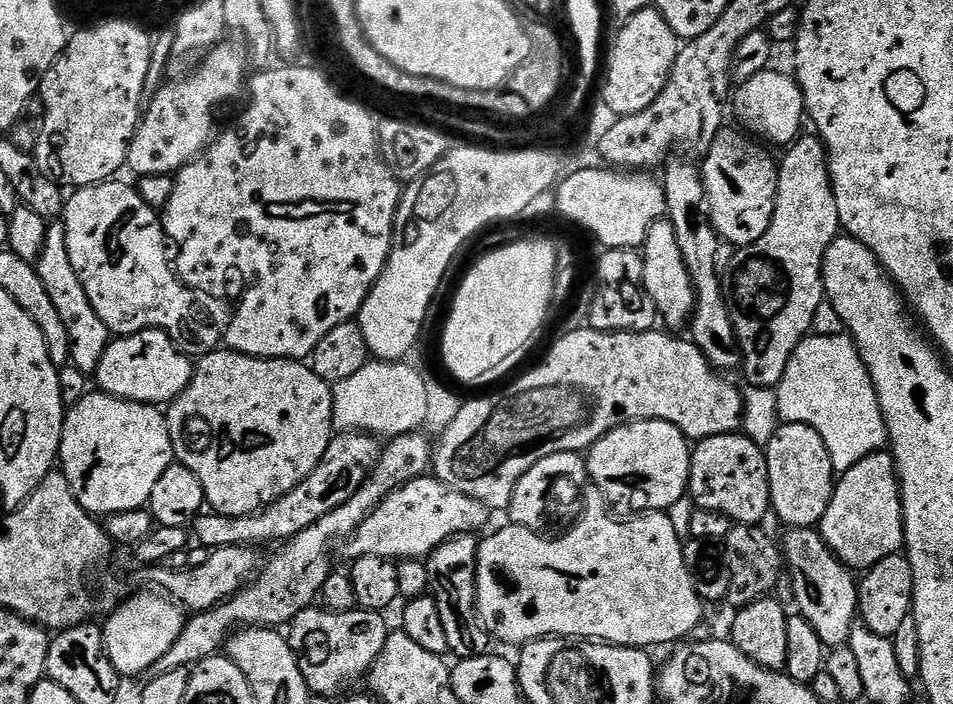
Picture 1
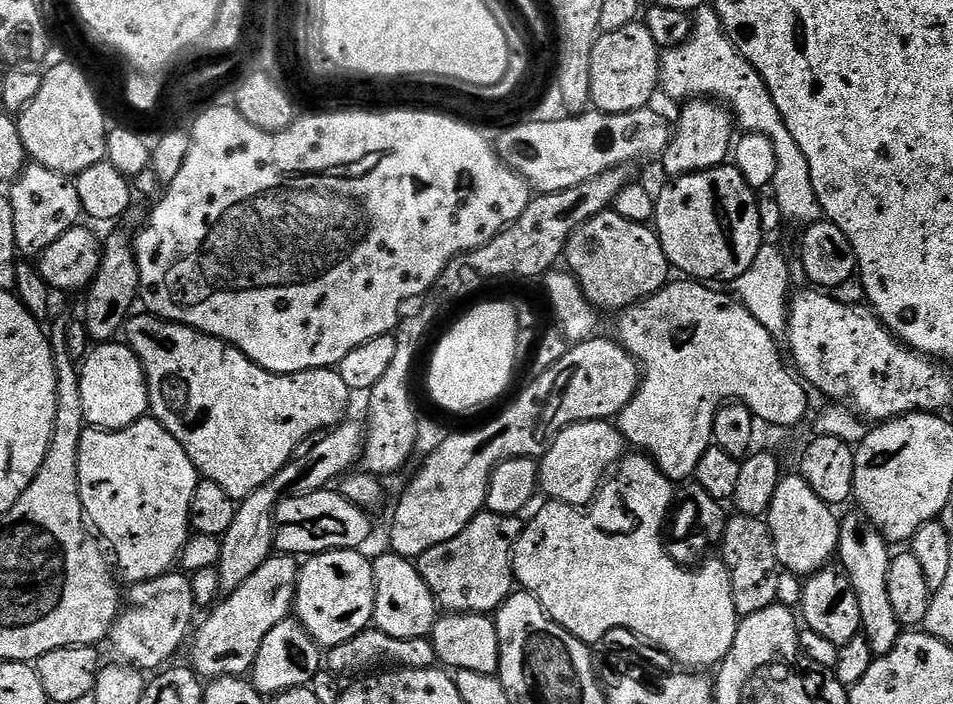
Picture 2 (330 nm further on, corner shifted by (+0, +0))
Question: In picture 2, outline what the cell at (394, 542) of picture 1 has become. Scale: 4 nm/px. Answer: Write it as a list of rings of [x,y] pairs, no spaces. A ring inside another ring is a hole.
[[[272,554],[264,565],[259,566],[242,586],[227,597],[228,601],[225,599],[217,603],[211,609],[212,617],[194,632],[196,645],[192,648],[190,664],[196,675],[209,681],[220,680],[224,676],[247,677],[256,663],[256,657],[260,655],[260,649],[273,635],[271,632],[287,616],[293,615],[297,575],[298,564],[293,557]]]

